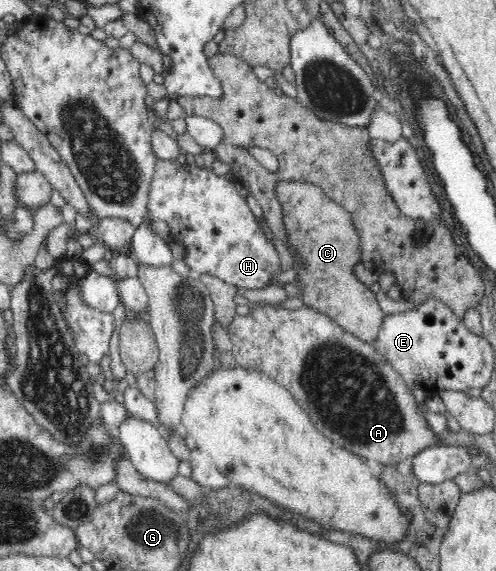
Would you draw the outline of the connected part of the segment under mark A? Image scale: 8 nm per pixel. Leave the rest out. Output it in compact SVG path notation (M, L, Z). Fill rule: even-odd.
M297 304L260 307L244 317L236 315L228 327L228 334L234 343L231 351L236 366L258 370L285 387L310 415L320 433L344 449L362 455L363 459L386 457L386 466L392 466L392 463L398 464L436 443L436 433L426 423L422 411L418 411L412 392L394 366L384 361L384 356L373 343L346 332L324 313ZM338 437L348 439L350 443L346 445L344 441L338 441Z

